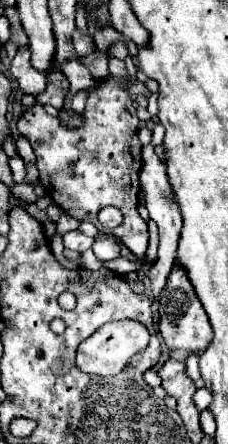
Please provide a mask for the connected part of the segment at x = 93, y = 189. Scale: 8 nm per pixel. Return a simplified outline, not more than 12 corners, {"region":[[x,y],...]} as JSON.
{"region":[[131,76],[89,90],[79,128],[43,104],[17,130],[45,194],[151,266]]}

